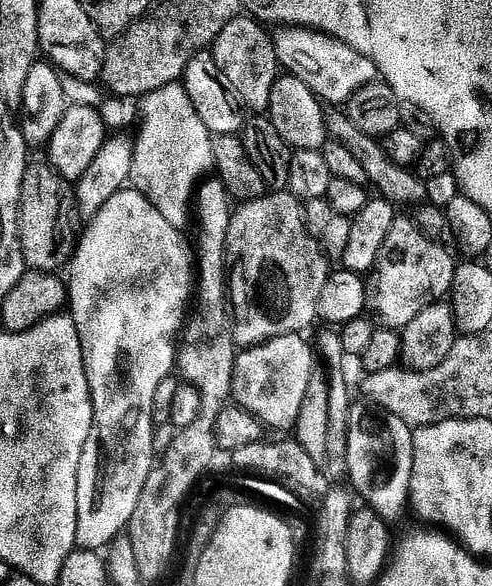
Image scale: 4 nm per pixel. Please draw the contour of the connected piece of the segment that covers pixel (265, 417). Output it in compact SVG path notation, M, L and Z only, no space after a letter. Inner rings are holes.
M297 333L274 335L236 356L236 378L239 386L235 399L242 411L253 416L266 428L292 432L299 421L299 409L307 397L307 389L315 377L313 372L314 348L308 347Z

